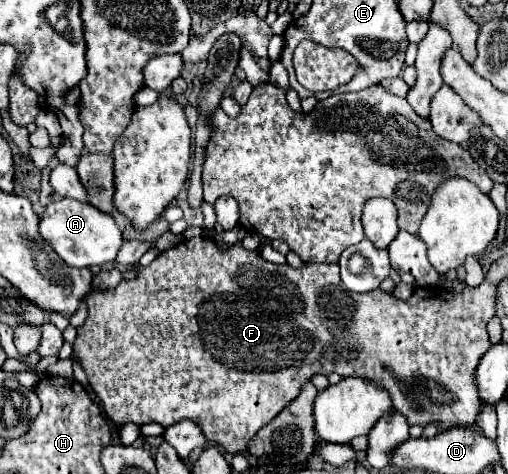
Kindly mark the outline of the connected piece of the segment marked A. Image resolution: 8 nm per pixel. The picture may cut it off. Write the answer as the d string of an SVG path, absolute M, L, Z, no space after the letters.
M59 199L45 207L39 223L41 237L55 249L55 253L69 267L91 267L103 265L107 261L115 261L117 251L123 243L121 231L115 219L89 203L79 203L75 199Z

